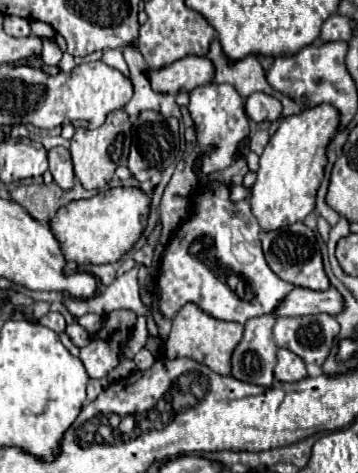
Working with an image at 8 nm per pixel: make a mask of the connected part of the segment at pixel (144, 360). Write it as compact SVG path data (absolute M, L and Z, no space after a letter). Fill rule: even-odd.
M142 347L142 349L136 353L134 363L136 363L136 367L138 367L138 369L146 371L146 369L150 369L150 367L152 367L152 363L154 363L154 355L152 355L146 347Z

